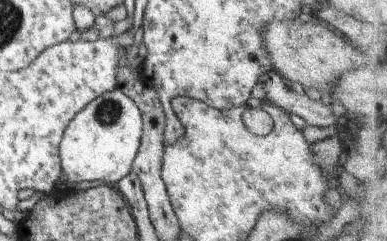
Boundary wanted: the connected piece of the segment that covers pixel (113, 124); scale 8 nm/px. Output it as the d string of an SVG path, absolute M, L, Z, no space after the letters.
M115 88L94 98L69 124L59 145L62 179L70 184L100 181L117 185L133 171L143 132L142 116L136 102Z

